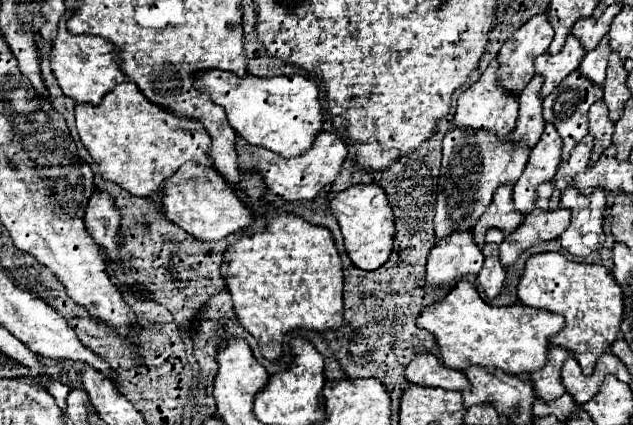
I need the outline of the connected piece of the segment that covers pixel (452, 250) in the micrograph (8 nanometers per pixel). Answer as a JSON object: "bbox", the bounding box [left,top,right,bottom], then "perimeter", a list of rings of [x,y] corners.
{"bbox":[427,229,483,287],"perimeter":[[[471,229],[455,231],[435,243],[427,257],[427,285],[439,287],[463,279],[465,275],[479,273],[483,253],[473,241]]]}

